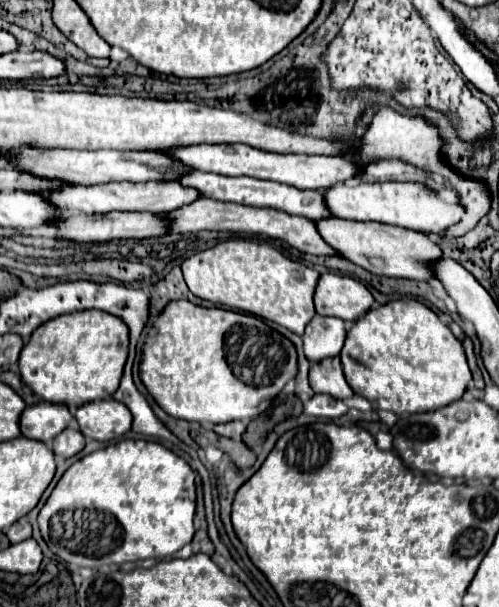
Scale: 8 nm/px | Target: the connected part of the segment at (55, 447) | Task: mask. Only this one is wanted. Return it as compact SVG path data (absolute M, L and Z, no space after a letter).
M74 428L62 430L52 440L52 452L56 456L62 456L62 458L70 458L70 456L78 454L82 448L84 448L84 436L82 436L82 432L78 432Z

